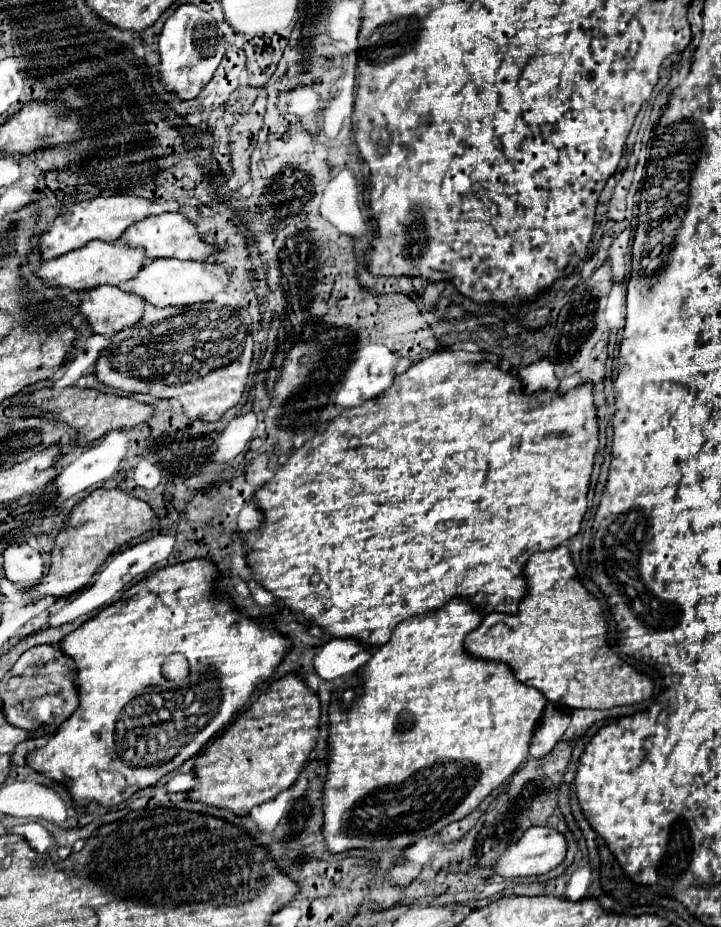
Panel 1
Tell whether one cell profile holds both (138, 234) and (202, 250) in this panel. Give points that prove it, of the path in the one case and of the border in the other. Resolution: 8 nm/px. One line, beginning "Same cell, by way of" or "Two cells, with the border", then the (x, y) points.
Same cell, by way of (169, 248)

